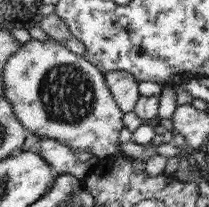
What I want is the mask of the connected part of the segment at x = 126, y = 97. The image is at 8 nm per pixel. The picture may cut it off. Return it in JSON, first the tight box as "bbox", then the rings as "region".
{"bbox":[103,70,139,113],"region":[[[114,70],[107,71],[103,74],[103,78],[120,111],[122,113],[133,111],[139,95],[138,82],[132,75],[122,70]]]}

